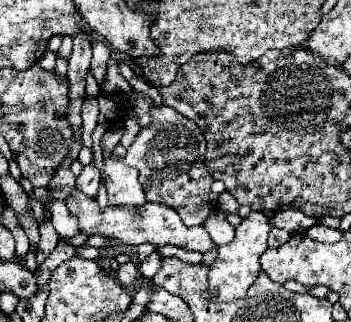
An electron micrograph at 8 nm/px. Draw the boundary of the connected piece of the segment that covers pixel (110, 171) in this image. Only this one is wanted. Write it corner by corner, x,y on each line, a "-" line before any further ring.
104,154
104,160
106,160
104,178
106,178
110,206
122,204
136,210
138,206
144,206
146,198
138,182
138,170
124,166
122,160
112,160
112,154

